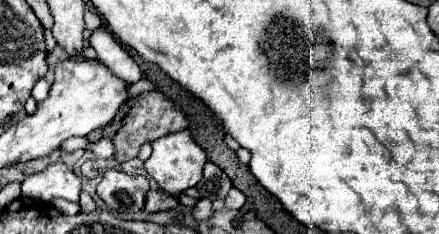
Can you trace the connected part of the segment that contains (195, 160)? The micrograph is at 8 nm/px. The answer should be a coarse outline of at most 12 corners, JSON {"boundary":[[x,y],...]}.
{"boundary":[[189,130],[155,140],[145,170],[179,196],[201,180],[207,154]]}

